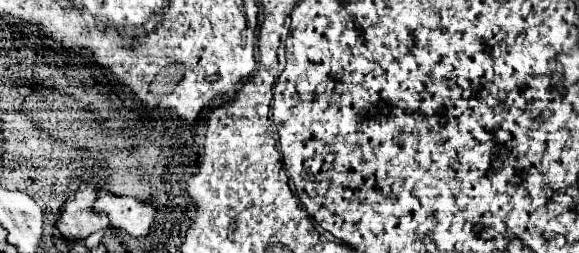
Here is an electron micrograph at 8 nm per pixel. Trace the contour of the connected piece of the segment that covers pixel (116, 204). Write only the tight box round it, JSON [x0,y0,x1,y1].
[95,192,157,236]

